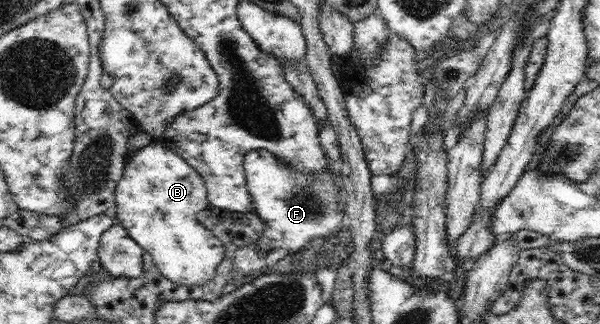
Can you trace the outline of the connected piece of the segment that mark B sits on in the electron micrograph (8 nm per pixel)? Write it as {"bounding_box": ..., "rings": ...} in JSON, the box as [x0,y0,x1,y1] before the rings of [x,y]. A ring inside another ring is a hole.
{"bounding_box":[115,140,224,286],"rings":[[[160,140],[142,146],[127,162],[115,191],[116,217],[140,248],[152,255],[153,263],[173,284],[195,286],[207,284],[224,258],[224,245],[208,228],[198,222],[197,214],[209,207],[203,177],[176,152]]]}

